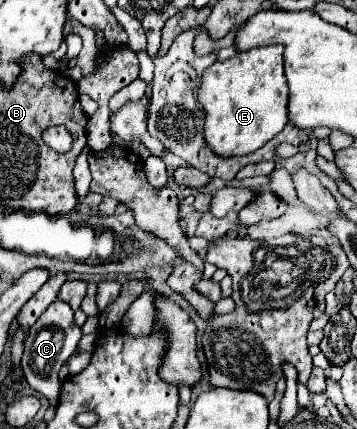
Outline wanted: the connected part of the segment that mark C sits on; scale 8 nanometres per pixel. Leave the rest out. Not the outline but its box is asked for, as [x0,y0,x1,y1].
[22,300,82,410]

